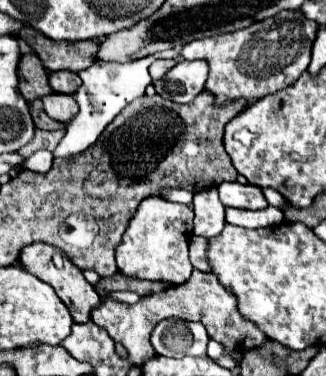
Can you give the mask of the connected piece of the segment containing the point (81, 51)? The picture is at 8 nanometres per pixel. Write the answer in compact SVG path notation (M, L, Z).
M23 25L19 37L35 49L47 71L69 69L79 73L97 61L99 41L49 41L49 37L29 25Z

